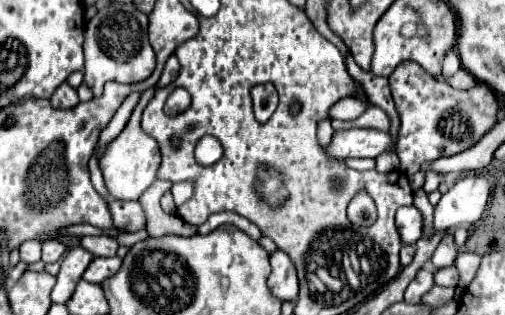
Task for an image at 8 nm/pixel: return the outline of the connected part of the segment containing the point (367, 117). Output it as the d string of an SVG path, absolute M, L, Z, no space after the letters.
M368 103L368 109L358 117L356 121L358 127L366 127L366 129L378 129L378 131L388 131L390 129L390 119L388 115L378 109L376 105Z

